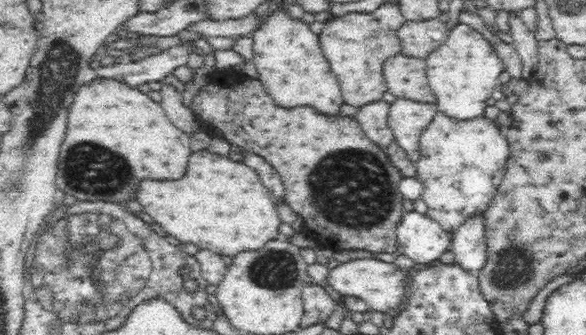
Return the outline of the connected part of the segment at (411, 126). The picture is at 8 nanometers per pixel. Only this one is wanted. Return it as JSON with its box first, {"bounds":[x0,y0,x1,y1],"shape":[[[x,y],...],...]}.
{"bounds":[390,98,437,162],"shape":[[[397,98],[390,103],[390,130],[395,135],[395,141],[412,162],[420,158],[420,135],[437,112],[434,103],[421,103],[405,98]]]}

